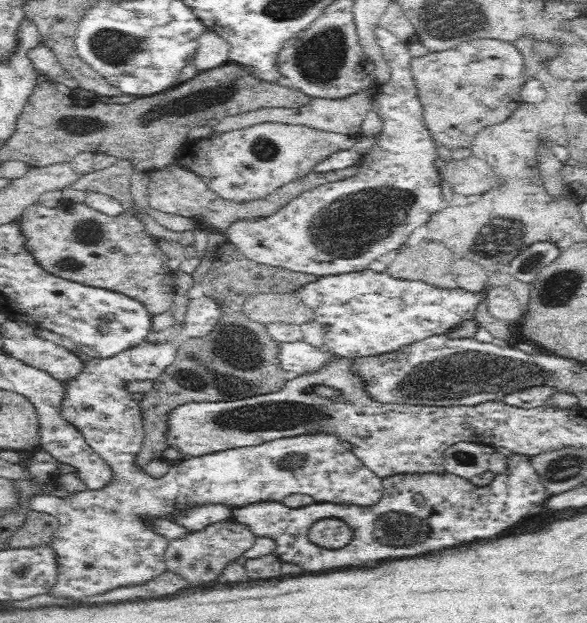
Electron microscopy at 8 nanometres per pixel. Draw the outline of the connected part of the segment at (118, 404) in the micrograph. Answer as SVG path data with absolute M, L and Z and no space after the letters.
M168 339L168 341L144 341L141 345L136 348L130 348L122 353L118 353L110 359L96 359L92 358L92 361L86 363L83 367L80 376L73 381L66 383L66 397L62 403L62 416L66 418L72 425L76 426L78 430L83 433L87 445L94 450L104 461L109 465L111 469L111 481L106 482L100 489L91 489L83 492L72 493L71 497L66 497L66 499L61 497L56 497L50 494L44 494L38 492L35 494L30 494L27 499L27 508L34 511L39 511L40 513L47 513L48 515L53 515L59 523L59 527L56 532L53 533L51 539L51 546L56 552L56 557L58 560L58 581L56 581L55 587L50 590L52 593L50 595L62 595L62 597L82 597L82 595L96 595L96 593L104 593L108 589L114 589L114 587L126 587L126 585L142 585L145 581L160 575L164 570L166 570L166 564L164 559L164 552L169 540L161 535L156 535L152 533L147 527L141 523L141 521L146 517L150 516L152 518L166 518L173 512L174 508L181 508L186 504L193 504L194 502L222 502L222 504L235 508L236 506L246 505L248 502L257 501L279 501L283 500L283 497L288 495L288 493L306 493L306 495L312 495L316 501L320 502L336 502L339 504L354 504L359 506L369 506L374 505L380 498L383 489L381 481L383 478L378 477L371 469L368 469L361 461L360 458L355 456L354 452L348 451L344 447L344 439L336 436L336 433L330 432L314 432L312 434L298 434L294 437L276 438L273 441L265 442L261 445L226 449L220 450L216 453L209 453L198 457L184 457L170 463L170 469L168 472L164 472L160 477L152 476L146 472L145 467L139 467L136 463L136 455L143 445L143 423L141 420L141 411L138 407L138 402L132 393L126 388L126 383L132 381L144 381L144 380L154 380L158 375L164 373L164 369L167 365L170 365L175 357L178 355L178 341L173 341Z

